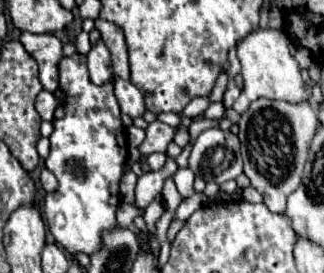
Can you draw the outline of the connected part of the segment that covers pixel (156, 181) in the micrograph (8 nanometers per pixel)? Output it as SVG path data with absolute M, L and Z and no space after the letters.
M167 157L165 165L159 169L159 171L151 171L151 173L143 173L137 181L137 189L135 189L135 205L137 207L147 207L155 197L161 195L161 189L163 189L163 183L165 179L173 177L177 171L177 163L173 157Z

